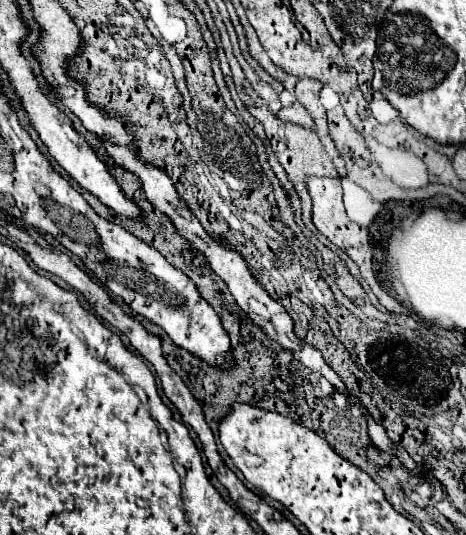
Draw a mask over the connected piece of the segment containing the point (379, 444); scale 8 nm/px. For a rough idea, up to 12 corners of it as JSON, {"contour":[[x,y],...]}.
{"contour":[[361,406],[367,419],[368,434],[376,448],[384,450],[384,428],[372,420]]}

